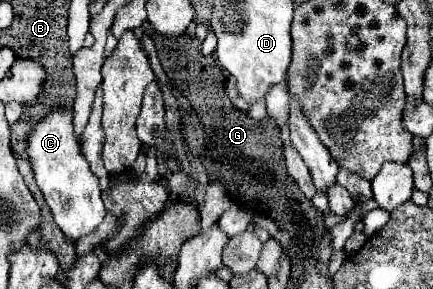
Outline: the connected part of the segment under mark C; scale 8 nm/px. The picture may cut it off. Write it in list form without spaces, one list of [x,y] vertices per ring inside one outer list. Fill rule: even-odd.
[[[71,105],[55,107],[31,129],[31,133],[27,135],[27,155],[35,173],[35,181],[65,237],[75,241],[101,225],[107,211],[101,201],[99,179],[93,177],[91,167],[81,153],[81,143],[77,141],[73,127]]]

